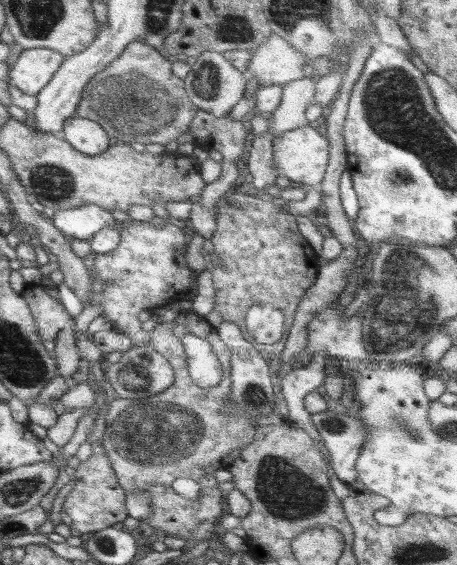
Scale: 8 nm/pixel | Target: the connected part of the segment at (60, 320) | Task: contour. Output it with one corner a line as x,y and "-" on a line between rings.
39,284
28,285
23,291
23,298
29,303
29,308
40,327
43,341
55,340
61,330
74,326
73,317
64,306
54,300

